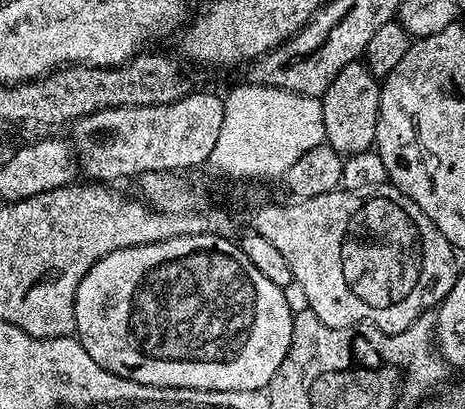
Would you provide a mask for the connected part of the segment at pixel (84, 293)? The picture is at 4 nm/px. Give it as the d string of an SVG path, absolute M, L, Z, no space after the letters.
M222 233L208 235L177 235L171 239L161 239L159 243L145 243L139 247L125 247L108 253L88 273L76 289L74 302L74 329L76 338L82 347L108 373L136 381L149 387L183 387L197 391L260 391L269 388L280 361L288 353L292 341L292 325L295 312L288 309L288 301L282 288L272 285L268 277L263 277L248 257L244 257L241 246Z

